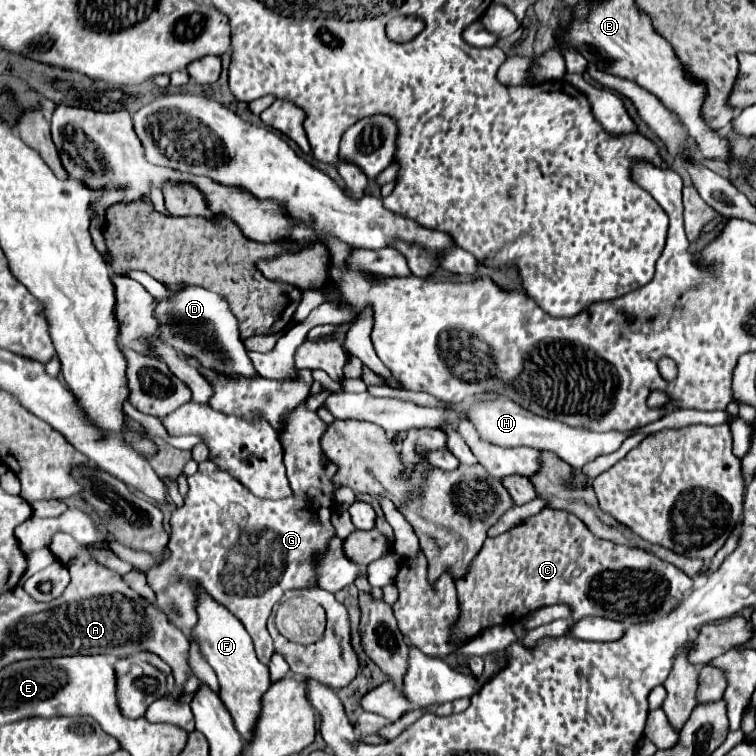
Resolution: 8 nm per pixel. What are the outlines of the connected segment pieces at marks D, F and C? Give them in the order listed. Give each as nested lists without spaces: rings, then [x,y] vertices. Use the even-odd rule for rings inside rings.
[[[168,285],[164,287],[168,299],[156,299],[154,317],[160,325],[160,339],[166,345],[174,347],[178,353],[184,353],[208,371],[216,371],[228,377],[258,377],[240,339],[238,321],[232,317],[224,297],[196,285],[182,285],[178,291],[170,291]]]
[[[198,589],[198,625],[192,629],[194,639],[198,639],[200,649],[206,657],[206,661],[212,665],[212,669],[218,675],[220,681],[220,699],[228,707],[228,711],[234,717],[236,729],[242,735],[244,741],[252,741],[254,727],[260,719],[262,711],[262,695],[272,685],[268,667],[258,661],[254,653],[254,645],[242,623],[224,607],[218,605],[210,595],[206,595],[202,589]]]
[[[546,507],[510,531],[498,537],[488,537],[482,551],[476,555],[476,561],[472,561],[466,577],[456,581],[456,589],[460,617],[454,627],[454,643],[458,643],[458,639],[472,639],[482,629],[494,625],[514,625],[528,613],[556,603],[570,607],[572,621],[580,621],[588,615],[614,621],[626,621],[630,617],[640,617],[640,621],[656,621],[666,617],[682,601],[684,593],[692,591],[692,579],[646,549],[616,545],[592,535],[574,513]]]

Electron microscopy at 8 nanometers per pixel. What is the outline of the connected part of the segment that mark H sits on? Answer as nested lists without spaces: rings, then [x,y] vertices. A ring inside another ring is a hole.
[[[500,397],[496,401],[472,401],[468,405],[468,419],[476,425],[476,431],[484,439],[488,439],[488,441],[492,441],[496,445],[504,445],[504,447],[526,445],[526,447],[552,451],[560,459],[570,463],[574,469],[582,469],[586,463],[594,461],[598,455],[614,453],[616,449],[620,449],[624,439],[634,435],[634,431],[596,433],[596,431],[590,431],[590,429],[584,429],[584,427],[570,427],[566,423],[534,415],[534,413],[530,413],[524,407],[520,407],[518,403],[514,403],[508,397]]]

